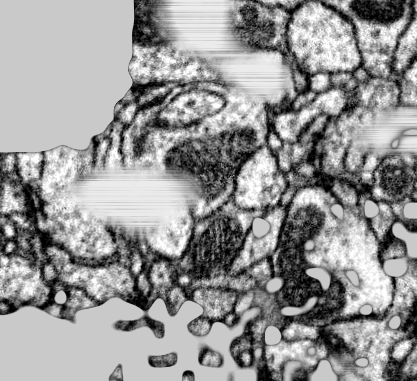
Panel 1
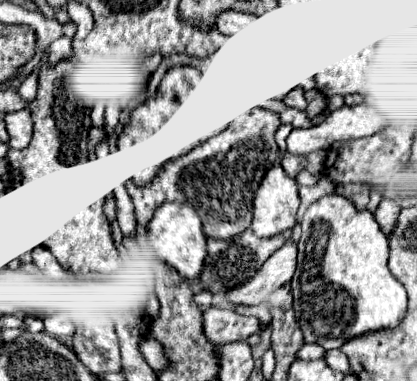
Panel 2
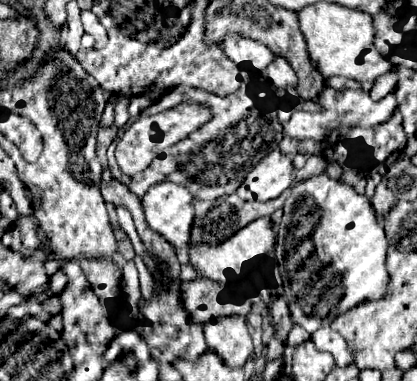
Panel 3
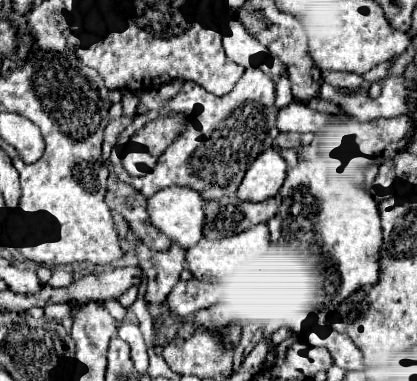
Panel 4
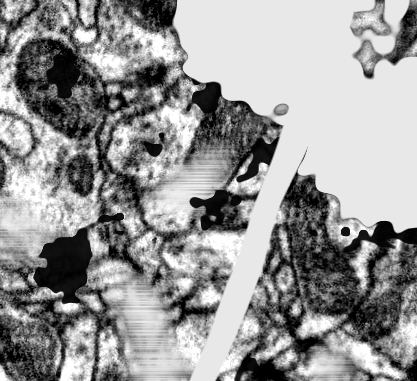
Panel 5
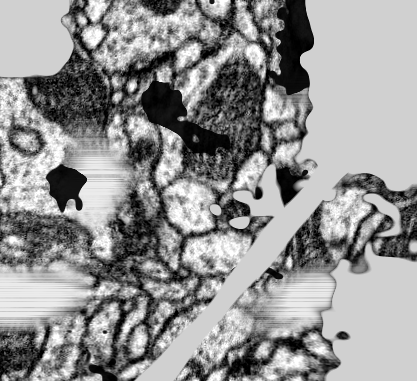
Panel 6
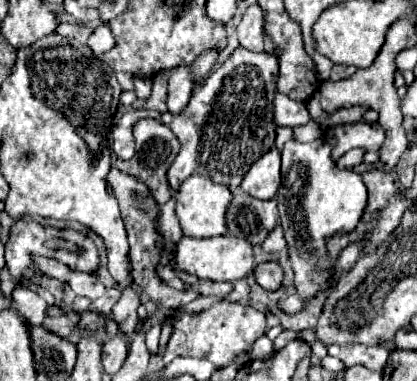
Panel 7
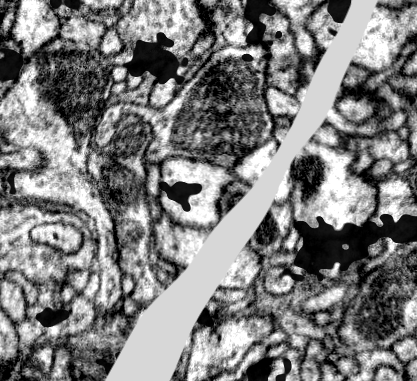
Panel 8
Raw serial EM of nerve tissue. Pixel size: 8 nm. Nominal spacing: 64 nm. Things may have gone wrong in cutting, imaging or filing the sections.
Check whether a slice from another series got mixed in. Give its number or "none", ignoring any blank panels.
none

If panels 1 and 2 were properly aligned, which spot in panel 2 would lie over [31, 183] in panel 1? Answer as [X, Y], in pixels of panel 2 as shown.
[16, 155]

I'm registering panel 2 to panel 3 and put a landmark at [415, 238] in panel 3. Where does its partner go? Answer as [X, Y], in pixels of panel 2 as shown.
[416, 241]

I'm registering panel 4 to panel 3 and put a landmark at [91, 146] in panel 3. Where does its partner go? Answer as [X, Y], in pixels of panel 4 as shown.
[94, 148]

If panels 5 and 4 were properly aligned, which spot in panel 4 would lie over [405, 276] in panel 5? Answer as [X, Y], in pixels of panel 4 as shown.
[384, 270]

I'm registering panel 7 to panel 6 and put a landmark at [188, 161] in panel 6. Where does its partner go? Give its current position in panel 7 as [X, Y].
[200, 163]

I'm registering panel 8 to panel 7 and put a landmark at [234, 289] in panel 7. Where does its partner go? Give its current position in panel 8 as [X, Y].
[244, 298]

